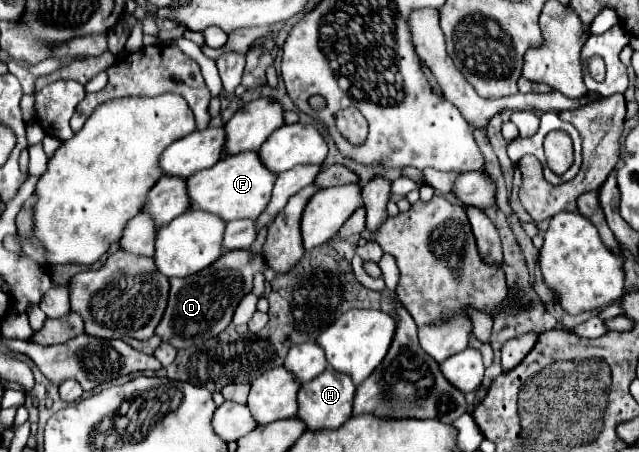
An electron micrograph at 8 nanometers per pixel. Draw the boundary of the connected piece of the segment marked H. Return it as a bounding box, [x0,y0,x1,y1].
[297,368,355,430]

